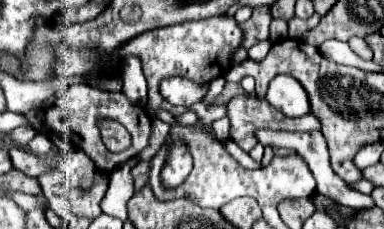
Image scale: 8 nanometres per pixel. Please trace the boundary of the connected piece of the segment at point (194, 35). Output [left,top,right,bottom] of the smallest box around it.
[118,17,242,117]

